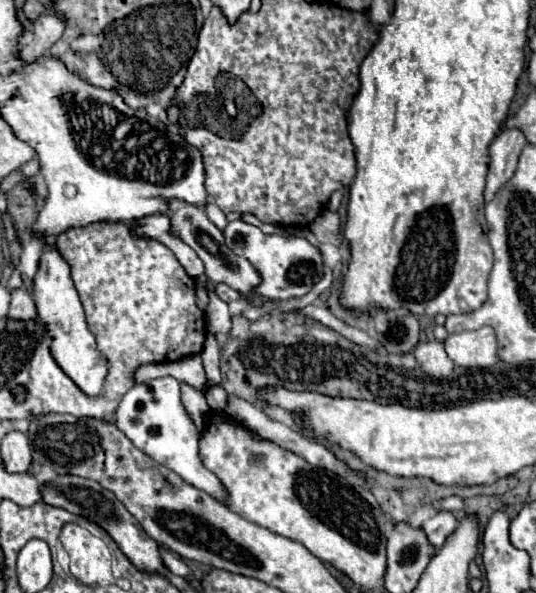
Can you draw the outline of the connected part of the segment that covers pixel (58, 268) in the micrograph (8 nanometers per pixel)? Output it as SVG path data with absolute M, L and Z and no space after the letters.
M45 244L39 260L37 274L33 278L33 300L37 306L39 320L45 324L49 336L53 338L53 356L67 372L67 376L89 396L97 396L103 390L103 380L107 376L107 362L95 348L95 338L87 328L85 314L71 280L69 264L63 260L53 244Z

